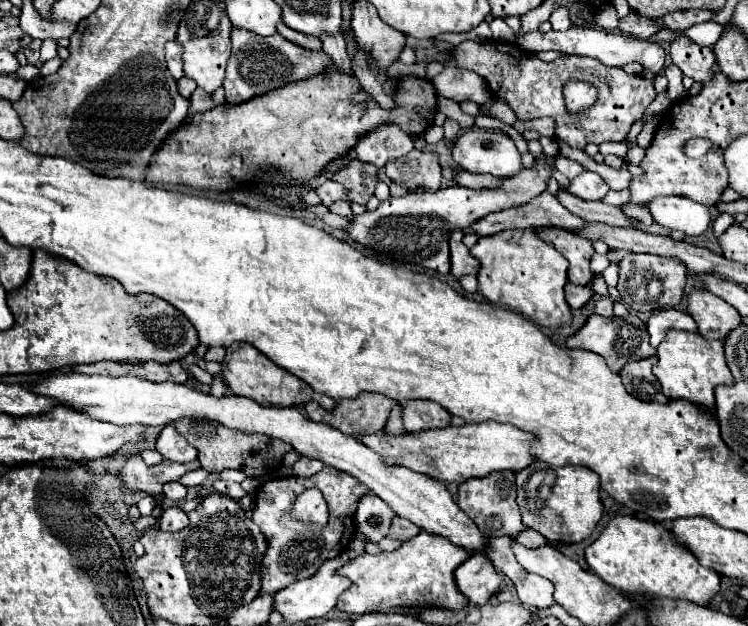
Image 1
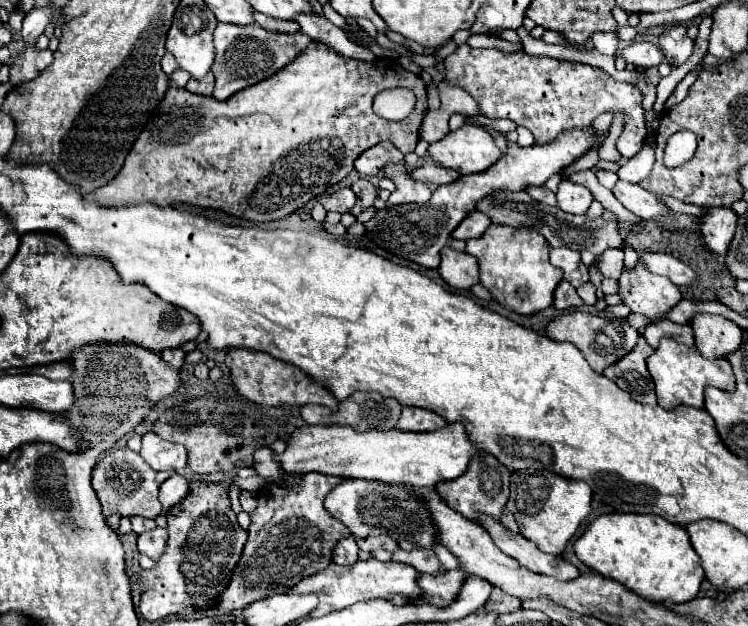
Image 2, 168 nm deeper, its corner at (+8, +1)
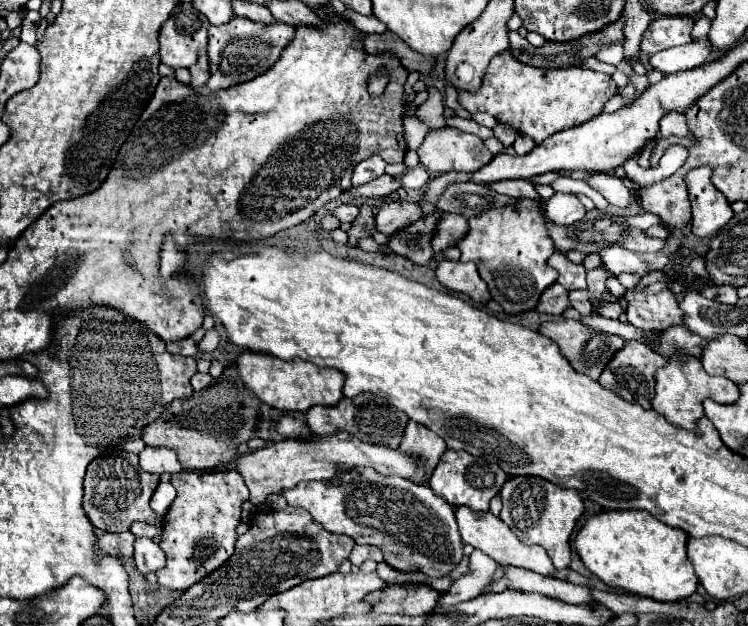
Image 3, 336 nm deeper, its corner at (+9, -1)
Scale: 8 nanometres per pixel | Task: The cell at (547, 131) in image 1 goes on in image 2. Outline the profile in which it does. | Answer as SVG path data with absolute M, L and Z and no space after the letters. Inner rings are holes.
M480 116L480 118L476 118L476 122L482 124L482 126L486 126L486 128L490 128L490 130L498 130L502 134L506 134L510 130L516 130L516 124L512 120L492 120L492 118Z

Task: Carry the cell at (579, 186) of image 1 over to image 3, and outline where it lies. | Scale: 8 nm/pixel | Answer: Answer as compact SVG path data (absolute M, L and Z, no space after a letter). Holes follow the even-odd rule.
M555 192L545 204L545 216L555 224L573 224L585 216L585 206L579 202L575 194Z

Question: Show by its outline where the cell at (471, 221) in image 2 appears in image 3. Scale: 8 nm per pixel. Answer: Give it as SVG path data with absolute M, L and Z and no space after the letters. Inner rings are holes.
M445 214L437 226L437 234L433 238L433 250L443 252L449 246L455 246L469 232L469 222L461 214Z

